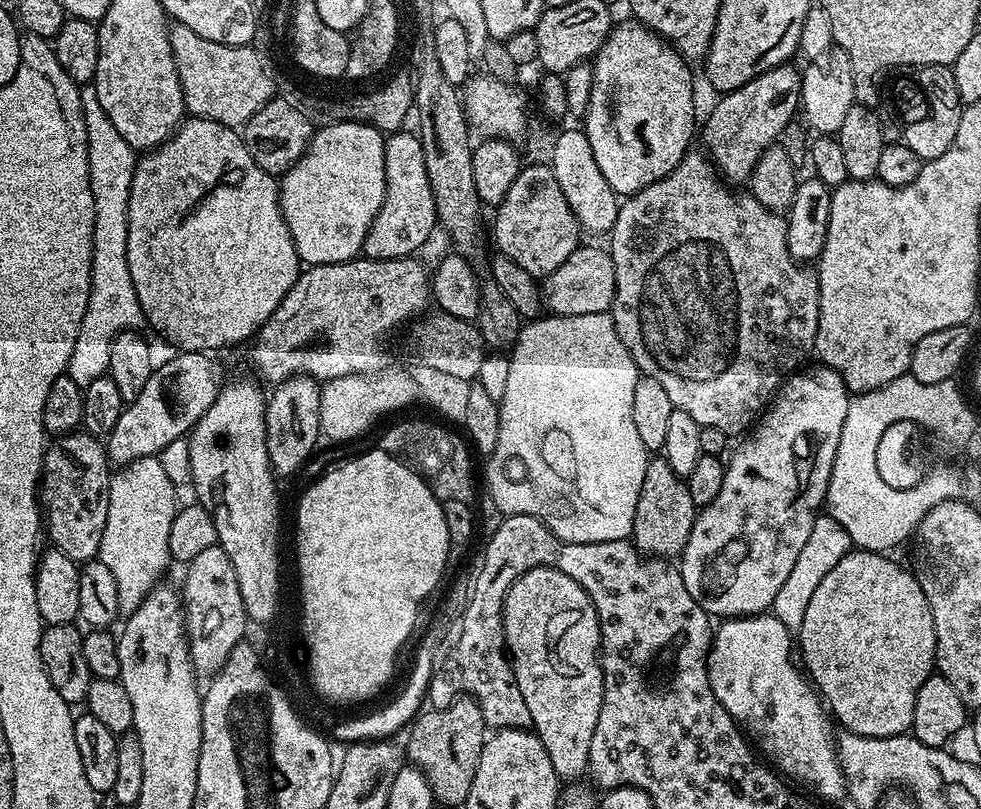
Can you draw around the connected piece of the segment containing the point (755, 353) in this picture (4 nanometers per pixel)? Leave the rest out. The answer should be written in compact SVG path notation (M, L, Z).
M689 150L684 157L658 182L638 190L627 197L618 210L618 218L610 233L610 251L614 262L614 302L610 315L616 332L628 348L633 362L643 375L654 378L666 390L673 408L686 410L701 428L714 426L729 434L744 434L753 427L754 421L765 411L774 393L784 383L789 374L795 373L805 363L804 359L813 355L816 347L818 314L820 313L820 277L811 267L795 260L790 254L786 234L788 221L779 212L772 212L762 202L750 194L735 196L729 185L718 175L718 169L703 151Z

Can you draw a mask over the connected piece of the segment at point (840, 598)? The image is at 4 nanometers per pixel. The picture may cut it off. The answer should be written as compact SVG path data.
M848 551L842 558L842 562L838 562L838 566L834 566L834 570L830 570L830 574L826 574L826 578L822 578L822 582L818 582L818 590L814 590L810 603L806 605L806 614L803 616L802 626L798 630L798 652L799 655L800 652L804 655L803 671L806 673L807 679L818 689L819 695L822 697L823 703L830 709L835 723L845 732L874 738L902 736L911 729L914 718L914 698L918 698L918 690L922 686L922 682L926 682L926 678L933 675L936 667L934 618L930 614L926 594L909 569L907 572L902 565L895 564L894 561L888 559L892 558L878 552Z

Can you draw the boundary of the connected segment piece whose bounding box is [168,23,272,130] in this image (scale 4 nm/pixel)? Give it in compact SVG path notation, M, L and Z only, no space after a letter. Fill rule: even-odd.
M178 23L169 27L168 37L189 117L206 118L210 122L240 130L250 117L272 99L268 94L268 84L254 80L254 70L244 68L244 45L210 42L210 38L194 34L190 26Z

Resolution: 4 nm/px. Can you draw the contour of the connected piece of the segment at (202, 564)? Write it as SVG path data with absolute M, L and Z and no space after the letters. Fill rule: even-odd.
M219 546L202 550L198 558L187 565L182 587L184 627L188 634L188 648L192 652L192 666L197 673L215 674L228 661L228 656L244 639L244 627L250 624L238 591L238 574L234 574L226 550Z

